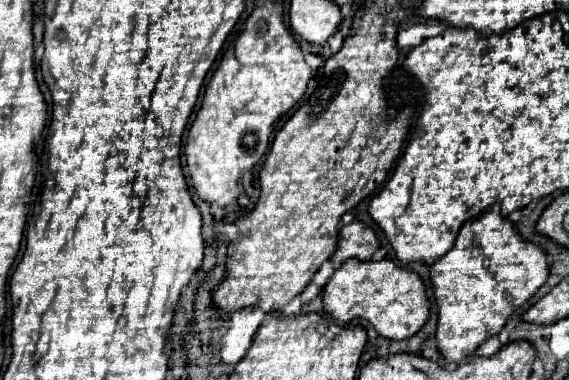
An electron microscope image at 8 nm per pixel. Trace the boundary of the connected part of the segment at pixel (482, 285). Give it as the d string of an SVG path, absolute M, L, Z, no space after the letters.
M500 206L488 208L478 220L468 220L454 242L454 248L436 260L430 268L434 298L438 306L438 326L436 326L436 342L438 350L444 356L446 362L462 364L470 354L476 352L476 348L486 340L496 336L510 314L520 308L530 296L536 294L536 290L546 282L548 278L548 262L542 248L536 244L524 242L520 234L514 230L514 226L500 214Z

